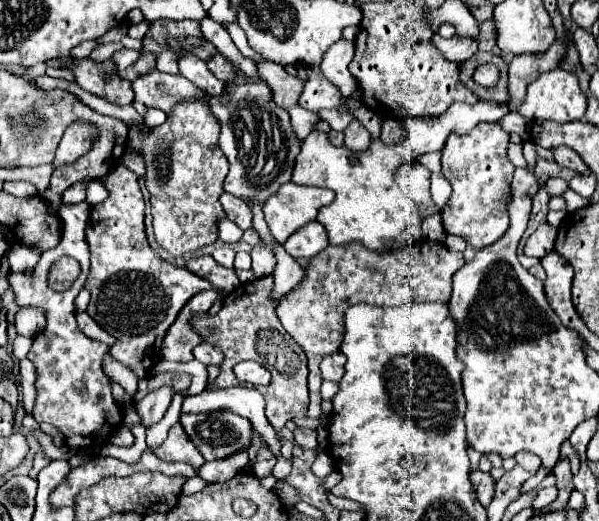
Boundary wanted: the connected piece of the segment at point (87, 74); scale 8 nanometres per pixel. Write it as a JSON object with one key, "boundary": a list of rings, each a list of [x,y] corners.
{"boundary":[[[80,59],[80,61],[72,61],[70,69],[76,77],[76,83],[84,91],[94,93],[98,97],[104,97],[112,105],[126,107],[128,103],[132,103],[134,93],[130,89],[130,81],[118,79],[118,73],[112,69],[110,59],[104,63]]]}

